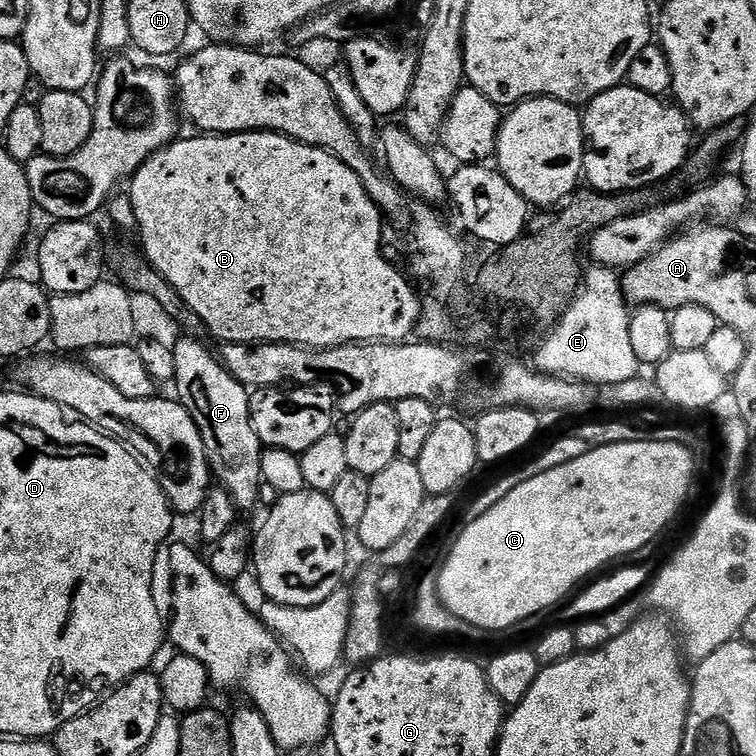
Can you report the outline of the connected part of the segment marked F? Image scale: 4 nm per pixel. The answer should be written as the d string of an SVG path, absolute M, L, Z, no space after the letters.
M181 335L172 347L176 379L175 395L180 404L194 418L198 434L202 434L204 448L208 452L208 467L218 479L219 487L225 488L241 513L260 504L260 453L262 445L250 422L249 389L238 382L224 368L224 362L215 351L207 348L204 340Z

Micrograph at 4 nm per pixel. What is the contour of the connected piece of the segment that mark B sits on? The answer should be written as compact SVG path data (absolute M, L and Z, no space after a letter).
M257 130L257 131L255 131L255 132L229 132L229 133L227 133L227 134L192 134L192 135L196 135L196 136L192 136L192 137L190 137L190 138L189 138L189 140L183 140L183 138L177 138L177 139L175 139L175 140L173 140L173 141L172 141L172 143L171 143L171 144L169 144L169 145L167 145L167 146L166 146L166 147L165 147L165 148L163 148L163 150L161 150L161 151L160 151L160 152L156 152L156 153L154 153L154 155L152 155L152 157L150 157L150 159L148 159L148 161L147 161L147 162L145 162L145 163L144 163L144 164L143 164L143 166L142 166L142 167L141 167L141 168L139 168L139 169L138 169L138 170L137 170L137 171L136 171L136 175L135 175L135 176L133 176L133 177L131 177L131 180L130 180L130 185L131 185L131 184L132 184L132 190L131 190L131 189L130 189L130 197L131 197L131 199L132 199L132 202L133 202L133 208L134 208L134 214L136 214L136 215L137 215L137 229L138 229L138 235L139 235L139 234L140 234L140 240L141 240L141 242L142 242L142 243L144 243L144 248L143 248L143 247L142 247L142 252L143 252L143 255L144 255L144 256L145 256L145 257L146 257L146 260L147 260L147 263L149 263L149 264L151 264L151 265L152 265L152 267L153 267L153 268L155 268L155 269L156 269L156 271L157 271L157 272L160 272L160 273L161 273L161 274L162 274L162 278L166 278L166 282L170 282L170 286L174 286L174 290L175 290L175 291L176 291L176 292L177 292L177 294L179 294L179 295L180 295L180 296L181 296L181 298L182 298L182 299L183 299L183 300L184 300L184 302L185 302L185 304L187 304L187 305L188 305L188 308L189 308L189 309L190 309L190 310L194 310L194 314L198 314L198 318L202 318L202 322L203 322L203 323L204 323L204 325L205 325L205 326L207 326L207 328L208 328L208 330L209 330L209 333L211 333L211 335L212 335L212 336L213 336L213 337L214 337L214 336L215 336L215 335L216 335L216 336L217 336L217 338L218 338L218 339L217 339L217 341L220 341L220 342L223 342L223 343L225 343L225 344L265 344L265 343L266 343L266 342L274 342L274 343L275 343L275 344L298 344L298 345L301 345L301 346L303 346L303 347L305 347L305 348L337 348L337 347L338 347L338 346L342 346L342 345L343 345L343 344L363 344L363 343L365 343L365 342L404 342L404 341L407 341L407 340L408 340L408 339L409 339L409 337L411 337L411 336L412 336L412 335L413 335L413 333L415 333L415 331L416 331L416 323L417 323L417 322L418 322L418 318L419 318L419 317L420 317L420 305L421 305L421 303L422 303L422 300L421 300L421 297L419 297L419 298L418 298L418 297L416 297L416 292L415 292L415 290L414 290L414 289L412 289L412 288L411 288L411 286L410 286L410 285L408 285L408 284L407 284L407 282L406 282L406 281L404 281L404 276L403 276L403 274L402 274L402 273L400 273L400 271L401 271L401 269L400 269L400 268L399 268L399 267L397 267L397 265L394 265L394 264L391 264L391 262L390 262L390 261L388 261L388 259L386 259L386 257L384 257L384 248L383 248L383 247L382 247L382 243L381 243L381 244L380 244L380 224L381 224L381 225L382 225L382 217L381 217L381 215L380 215L380 209L379 209L379 208L377 208L377 207L376 207L376 204L375 204L375 202L374 202L374 201L373 201L373 200L372 200L372 199L370 199L370 197L369 197L369 196L368 196L368 195L367 195L367 194L366 194L366 190L365 190L365 189L364 189L364 187L363 187L363 186L362 186L362 182L361 182L361 181L360 181L360 179L359 179L359 178L358 178L358 174L354 174L354 170L350 170L350 166L349 166L349 165L348 165L348 164L343 164L343 162L341 162L341 160L340 160L340 159L338 159L338 157L337 157L337 156L335 156L335 155L334 155L334 154L330 154L330 153L329 153L329 152L327 152L327 151L326 151L326 150L322 150L322 149L321 149L321 148L315 148L315 146L314 146L314 145L312 145L312 144L303 144L303 143L302 143L302 142L298 142L298 141L297 141L297 140L291 140L291 139L290 139L290 137L289 137L289 136L285 136L285 135L283 135L283 134L281 134L281 133L278 133L278 132L266 132L266 131L263 131L263 130Z

